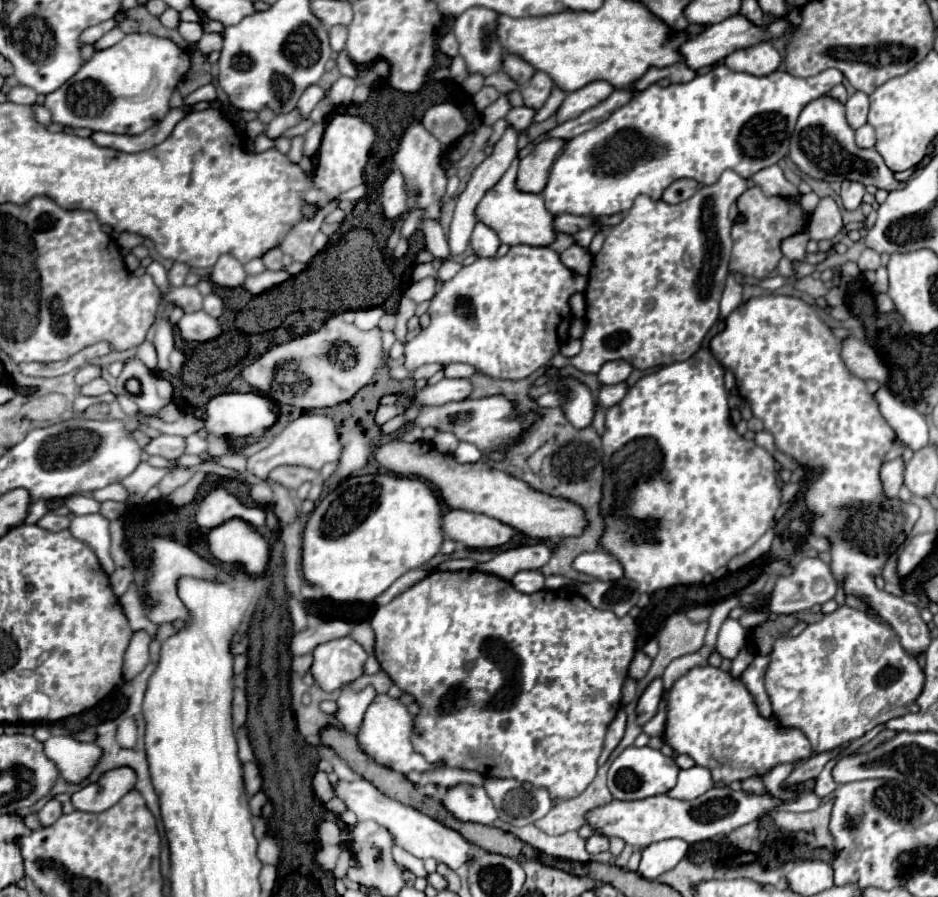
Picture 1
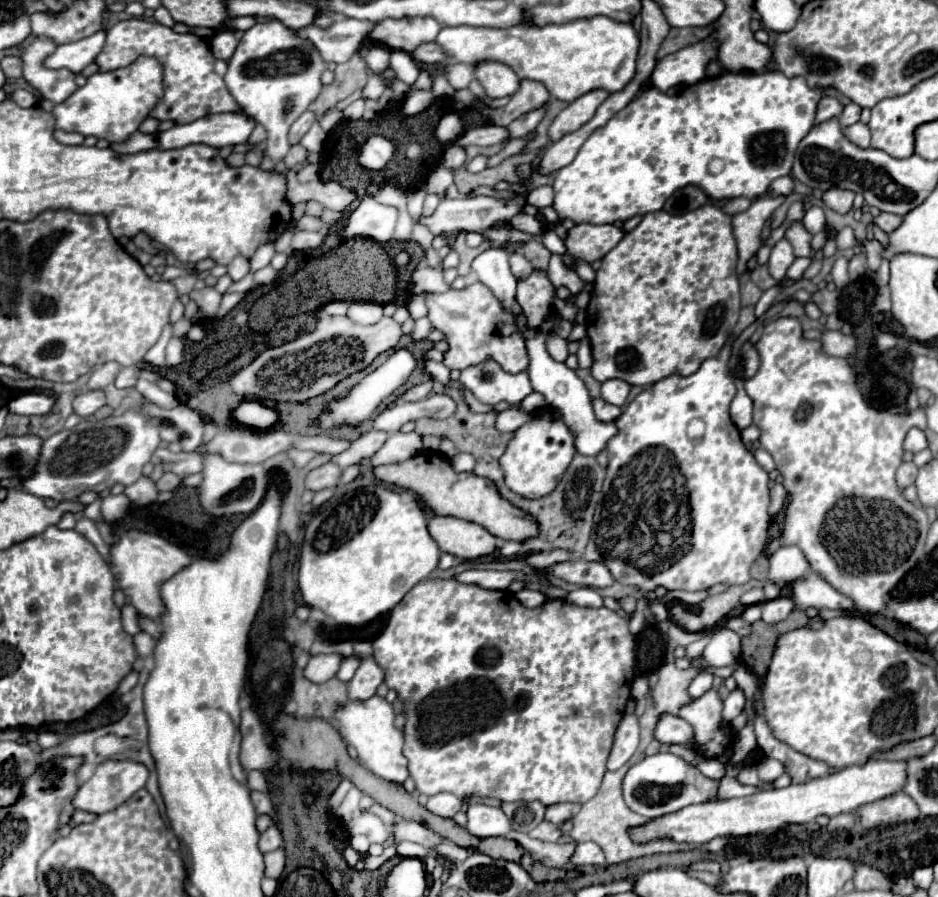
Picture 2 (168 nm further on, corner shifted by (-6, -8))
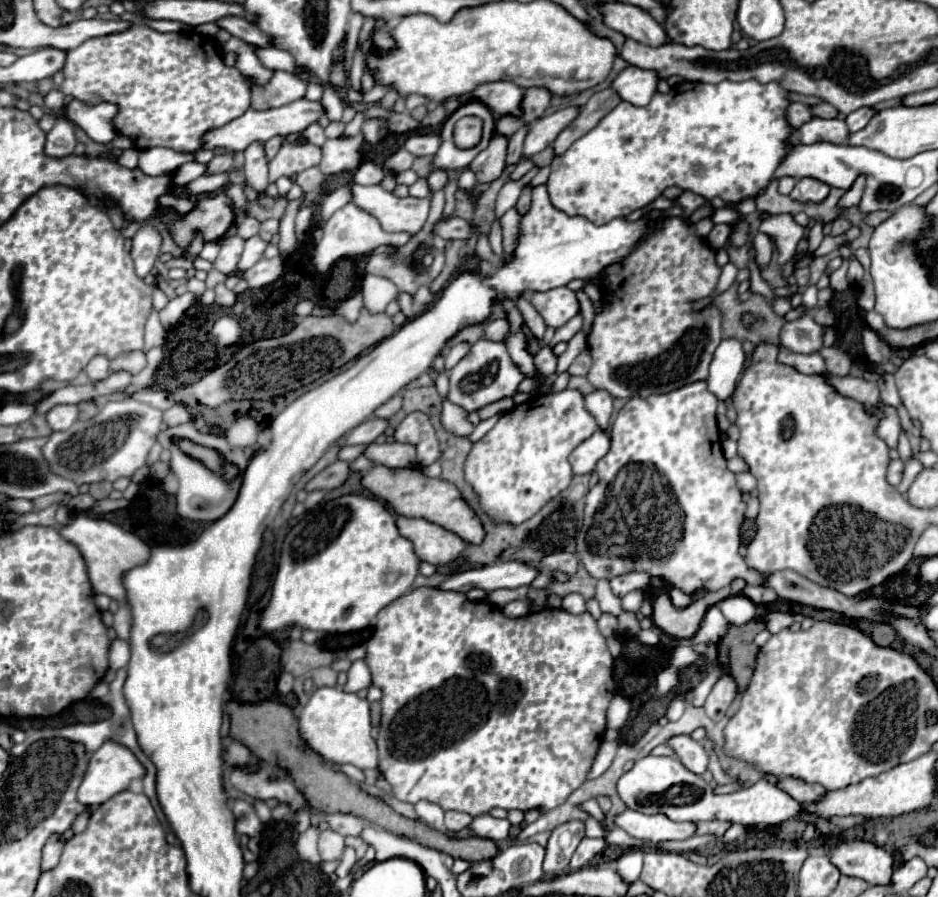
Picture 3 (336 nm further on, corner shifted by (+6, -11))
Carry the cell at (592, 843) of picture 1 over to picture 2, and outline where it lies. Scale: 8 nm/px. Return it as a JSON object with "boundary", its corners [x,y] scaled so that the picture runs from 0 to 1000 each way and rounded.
{"boundary":[[[615,939],[613,950],[609,952],[607,961],[611,965],[641,965],[645,963],[645,954],[643,948],[634,941],[634,939]]]}

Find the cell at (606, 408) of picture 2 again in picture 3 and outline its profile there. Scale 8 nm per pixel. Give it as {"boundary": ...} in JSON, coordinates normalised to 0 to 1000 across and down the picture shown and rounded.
{"boundary":[[[611,434],[572,440],[541,458],[530,474],[504,496],[496,514],[496,534],[511,552],[513,565],[530,583],[558,583],[609,536],[607,505],[639,474],[624,456],[622,440]]]}

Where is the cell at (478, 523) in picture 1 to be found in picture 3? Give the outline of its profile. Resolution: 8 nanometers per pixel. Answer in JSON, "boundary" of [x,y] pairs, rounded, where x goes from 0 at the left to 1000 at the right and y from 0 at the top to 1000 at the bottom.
{"boundary":[[[423,576],[423,588],[425,594],[440,605],[445,621],[462,630],[481,628],[498,610],[498,605],[489,601],[489,596],[453,579]]]}

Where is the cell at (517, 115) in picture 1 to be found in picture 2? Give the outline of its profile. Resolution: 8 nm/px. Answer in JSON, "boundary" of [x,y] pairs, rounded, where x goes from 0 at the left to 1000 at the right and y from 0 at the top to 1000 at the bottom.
{"boundary":[[[513,140],[513,143],[500,143],[500,145],[496,145],[481,161],[483,163],[491,163],[491,165],[498,165],[502,161],[523,163],[523,161],[534,161],[541,154],[543,154],[543,149],[541,149],[541,143],[536,143],[536,140]]]}

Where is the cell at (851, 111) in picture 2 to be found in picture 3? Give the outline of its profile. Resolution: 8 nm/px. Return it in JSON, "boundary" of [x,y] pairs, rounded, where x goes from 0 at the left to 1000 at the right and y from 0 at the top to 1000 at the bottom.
{"boundary":[[[873,115],[873,117],[865,119],[865,122],[867,122],[867,128],[875,130],[875,133],[890,133],[892,130],[892,122],[886,119],[884,115]]]}

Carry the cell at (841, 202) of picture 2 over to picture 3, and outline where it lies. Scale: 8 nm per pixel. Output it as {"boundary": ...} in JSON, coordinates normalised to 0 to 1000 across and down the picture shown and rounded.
{"boundary":[[[854,200],[850,202],[848,211],[843,213],[843,222],[852,224],[852,226],[875,226],[882,222],[886,208],[882,208],[880,204],[875,202],[869,202],[869,200]]]}

